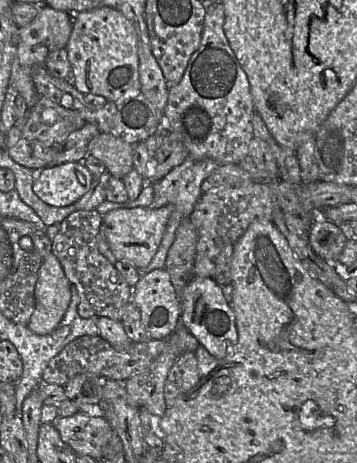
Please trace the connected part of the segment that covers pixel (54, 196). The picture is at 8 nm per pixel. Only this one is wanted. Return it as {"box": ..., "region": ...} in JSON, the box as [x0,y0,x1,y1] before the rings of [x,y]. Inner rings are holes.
{"box":[33,162,93,207],"region":[[[66,162],[38,171],[33,190],[46,204],[64,207],[85,195],[92,182],[93,176],[83,162]]]}

